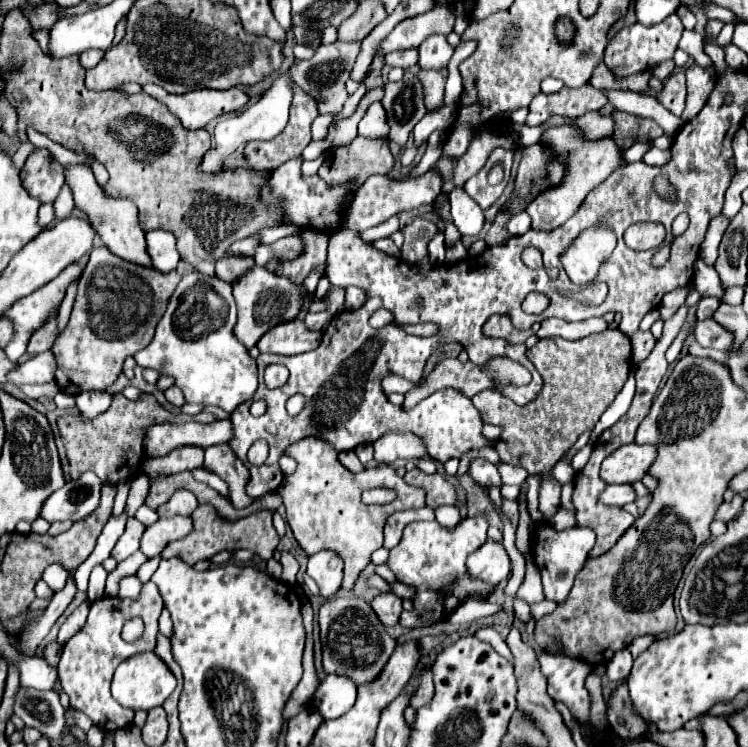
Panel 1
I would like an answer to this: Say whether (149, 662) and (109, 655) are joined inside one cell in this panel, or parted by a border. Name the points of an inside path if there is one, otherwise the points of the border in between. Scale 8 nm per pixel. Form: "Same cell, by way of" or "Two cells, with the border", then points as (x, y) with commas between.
Two cells, with the border (135, 711), (124, 708), (117, 700), (114, 700), (111, 693), (113, 675), (116, 668), (124, 660), (130, 658), (130, 656), (154, 651)

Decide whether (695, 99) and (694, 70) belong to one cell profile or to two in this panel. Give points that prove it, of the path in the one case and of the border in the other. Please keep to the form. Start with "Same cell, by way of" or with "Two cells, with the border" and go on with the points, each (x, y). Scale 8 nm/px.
Same cell, by way of (701, 85)

